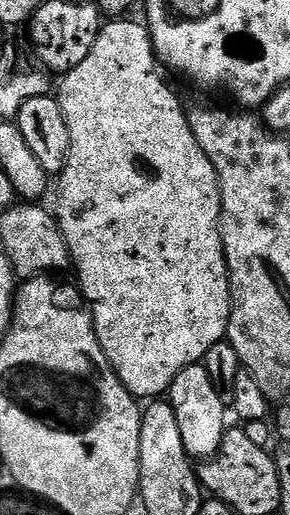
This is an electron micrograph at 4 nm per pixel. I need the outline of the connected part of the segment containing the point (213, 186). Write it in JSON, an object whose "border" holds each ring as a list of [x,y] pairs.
{"border":[[[115,18],[108,26],[100,27],[99,37],[85,62],[73,71],[66,73],[57,84],[57,99],[69,126],[69,154],[67,164],[58,177],[59,212],[57,219],[61,234],[73,261],[74,271],[79,271],[78,283],[84,301],[89,305],[91,322],[99,333],[99,345],[107,360],[113,366],[117,378],[131,391],[132,396],[159,398],[170,393],[171,382],[188,364],[197,364],[213,346],[226,337],[229,315],[229,281],[227,278],[227,259],[221,251],[219,238],[219,179],[212,172],[209,158],[195,143],[195,136],[189,131],[186,115],[179,116],[179,100],[171,93],[171,88],[163,84],[164,73],[157,67],[155,46],[149,42],[149,32],[132,18]]]}

